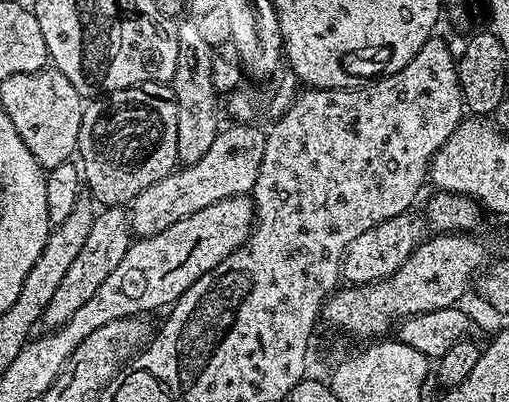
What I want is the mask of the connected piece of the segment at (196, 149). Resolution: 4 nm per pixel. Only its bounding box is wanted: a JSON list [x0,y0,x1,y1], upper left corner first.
[171,18,219,166]

